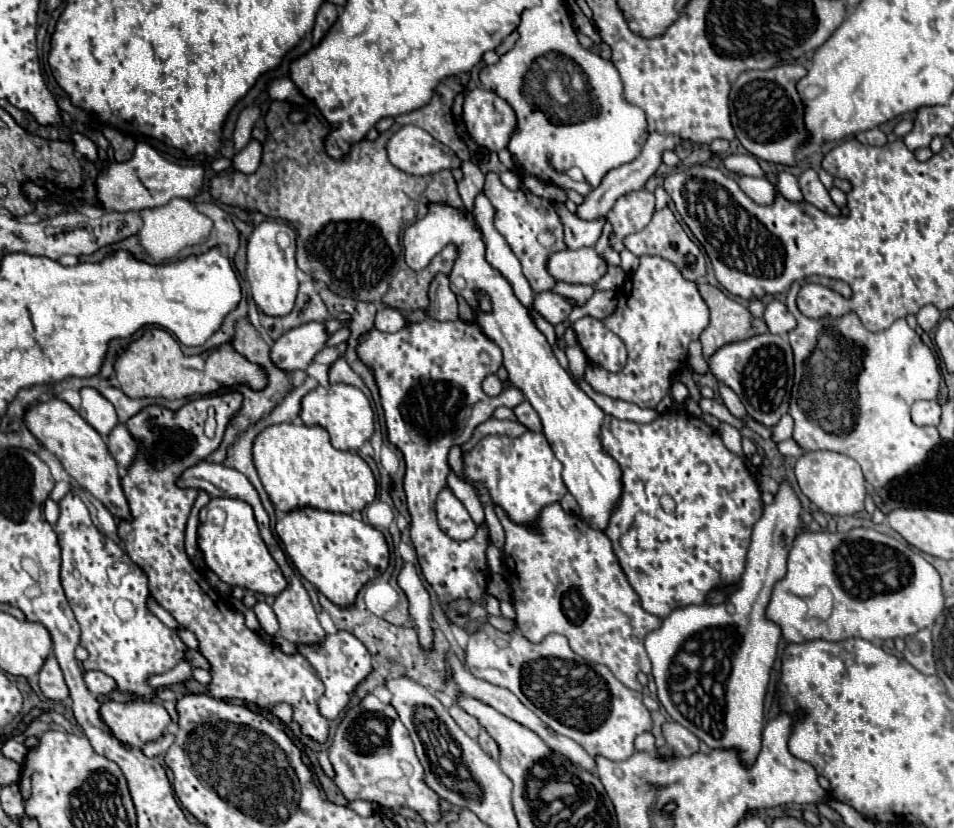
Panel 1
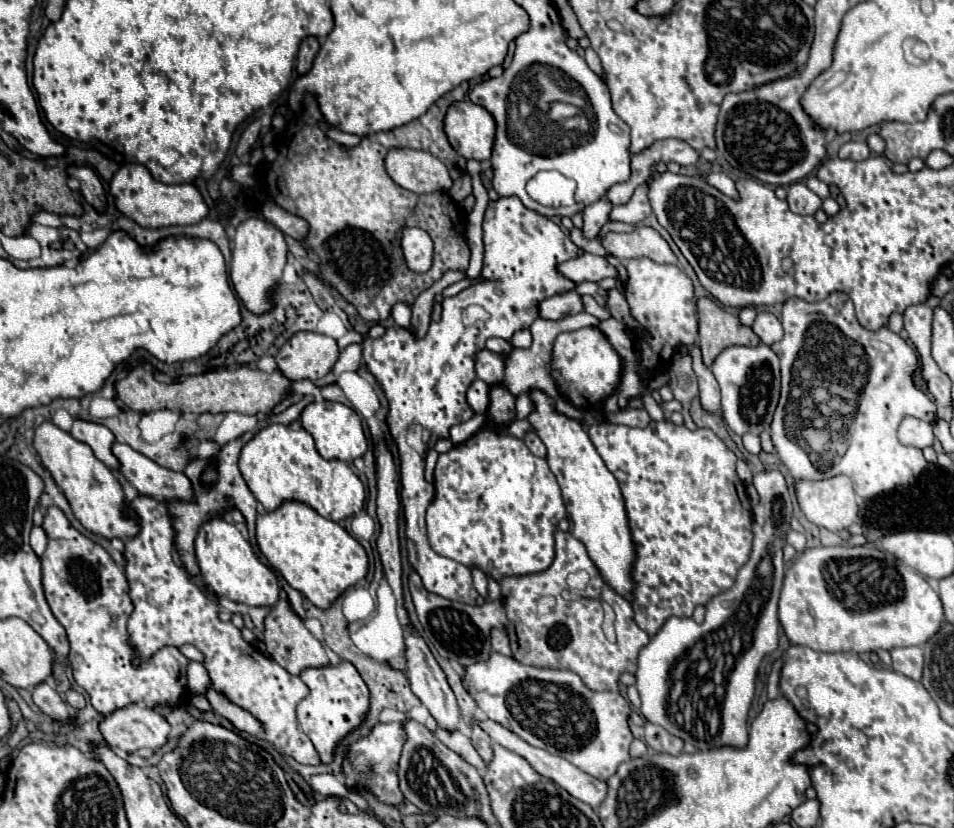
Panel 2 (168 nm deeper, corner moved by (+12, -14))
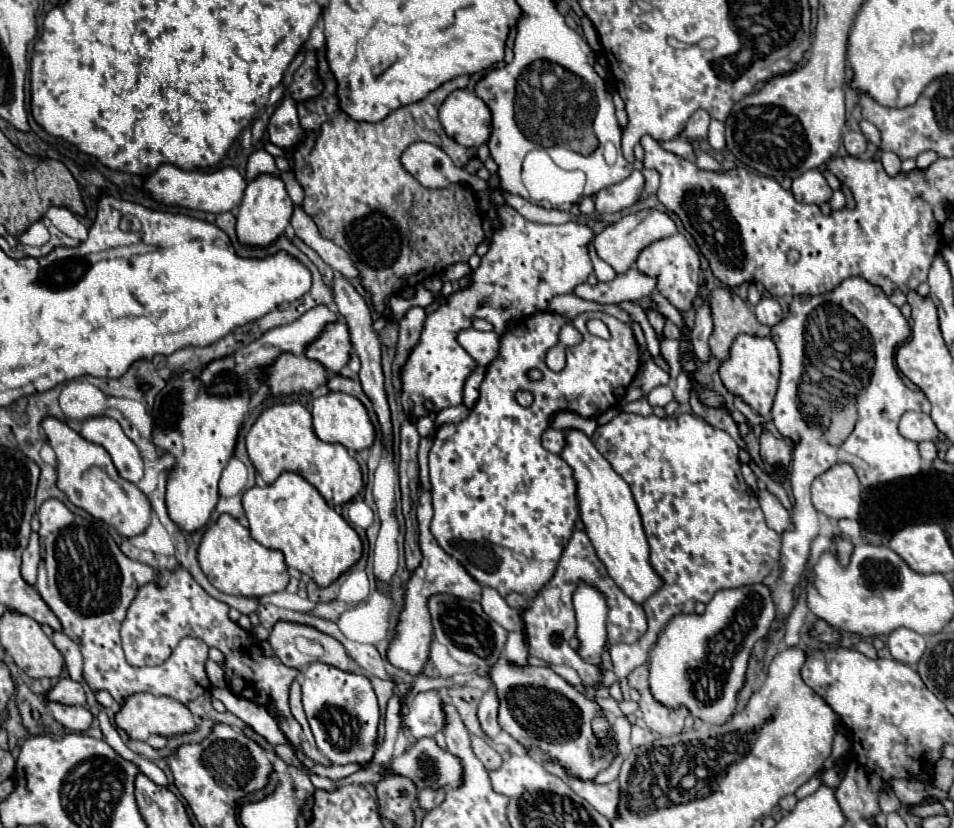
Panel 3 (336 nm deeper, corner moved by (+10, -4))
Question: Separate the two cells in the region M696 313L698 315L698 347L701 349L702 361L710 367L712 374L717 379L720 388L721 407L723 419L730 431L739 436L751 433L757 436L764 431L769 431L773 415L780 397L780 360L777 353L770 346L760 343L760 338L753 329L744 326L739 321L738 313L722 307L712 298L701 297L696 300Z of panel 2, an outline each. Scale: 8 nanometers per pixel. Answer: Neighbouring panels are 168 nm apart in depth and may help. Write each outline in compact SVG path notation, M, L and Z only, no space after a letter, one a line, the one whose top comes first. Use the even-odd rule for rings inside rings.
M712 298L696 300L698 315L698 347L703 364L713 365L717 355L729 346L758 346L760 338L753 329L739 321L738 313L722 307Z
M762 343L758 346L729 346L717 355L710 369L720 388L722 417L728 429L739 436L748 433L760 436L762 432L769 431L780 397L780 360L777 353Z

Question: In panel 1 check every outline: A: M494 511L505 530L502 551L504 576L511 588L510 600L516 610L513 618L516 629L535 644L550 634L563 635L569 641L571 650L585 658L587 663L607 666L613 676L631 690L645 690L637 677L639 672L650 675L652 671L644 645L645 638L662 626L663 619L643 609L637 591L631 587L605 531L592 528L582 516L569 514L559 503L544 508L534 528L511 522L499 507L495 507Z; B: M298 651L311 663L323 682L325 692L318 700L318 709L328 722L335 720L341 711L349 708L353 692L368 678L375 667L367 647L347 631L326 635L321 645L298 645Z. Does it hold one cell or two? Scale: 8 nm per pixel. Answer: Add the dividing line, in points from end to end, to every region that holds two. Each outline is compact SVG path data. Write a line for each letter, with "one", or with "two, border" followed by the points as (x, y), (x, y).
A: one
B: one

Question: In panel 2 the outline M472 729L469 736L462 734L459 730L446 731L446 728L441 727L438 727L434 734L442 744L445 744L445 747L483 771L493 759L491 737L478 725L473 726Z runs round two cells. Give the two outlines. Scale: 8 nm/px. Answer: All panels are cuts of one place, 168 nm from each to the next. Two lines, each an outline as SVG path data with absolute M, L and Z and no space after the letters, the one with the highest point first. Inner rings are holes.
M478 725L473 726L472 732L469 735L472 746L475 747L479 757L485 762L486 765L491 763L493 759L492 741L484 729L481 729Z
M438 727L435 732L438 740L441 740L445 747L456 752L461 759L467 760L469 764L472 764L475 768L483 771L486 764L483 762L479 754L476 752L475 747L472 746L469 736L462 734L459 730L446 731L446 728Z

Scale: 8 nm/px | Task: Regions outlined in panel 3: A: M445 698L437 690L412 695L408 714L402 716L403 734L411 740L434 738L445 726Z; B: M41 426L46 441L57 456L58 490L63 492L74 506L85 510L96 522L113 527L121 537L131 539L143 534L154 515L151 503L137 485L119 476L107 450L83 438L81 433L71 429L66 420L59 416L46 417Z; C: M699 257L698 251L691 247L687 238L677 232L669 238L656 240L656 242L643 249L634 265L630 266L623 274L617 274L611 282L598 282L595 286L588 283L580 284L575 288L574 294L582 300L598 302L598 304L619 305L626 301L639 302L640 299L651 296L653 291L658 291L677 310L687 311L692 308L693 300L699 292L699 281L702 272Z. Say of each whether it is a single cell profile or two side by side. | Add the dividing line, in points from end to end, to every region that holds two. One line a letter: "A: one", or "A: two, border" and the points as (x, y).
A: one
B: one
C: two, border (634, 266), (655, 279), (656, 290)

